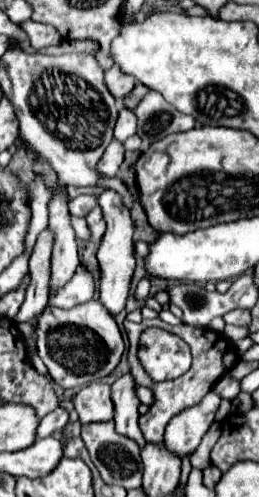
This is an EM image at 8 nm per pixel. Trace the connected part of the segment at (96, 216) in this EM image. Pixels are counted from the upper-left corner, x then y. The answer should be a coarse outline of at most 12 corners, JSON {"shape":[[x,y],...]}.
{"shape":[[94,208],[86,222],[92,240],[104,236],[104,216],[100,208]]}

